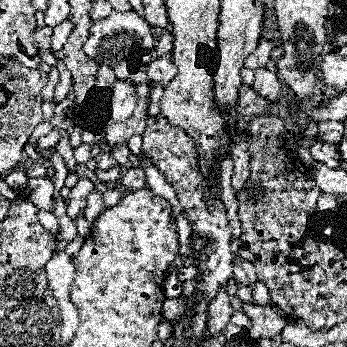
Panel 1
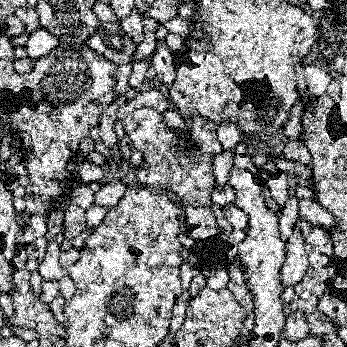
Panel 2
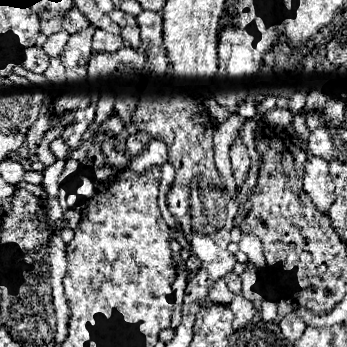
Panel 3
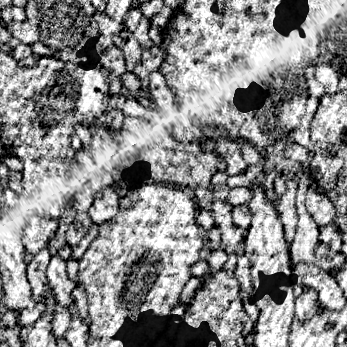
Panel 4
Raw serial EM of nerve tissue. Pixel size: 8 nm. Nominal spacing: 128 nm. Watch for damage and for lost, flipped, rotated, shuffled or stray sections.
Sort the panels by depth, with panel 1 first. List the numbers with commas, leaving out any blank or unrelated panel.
1, 3, 2, 4

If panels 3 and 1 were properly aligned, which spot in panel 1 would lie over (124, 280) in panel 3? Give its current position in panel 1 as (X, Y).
(124, 293)

